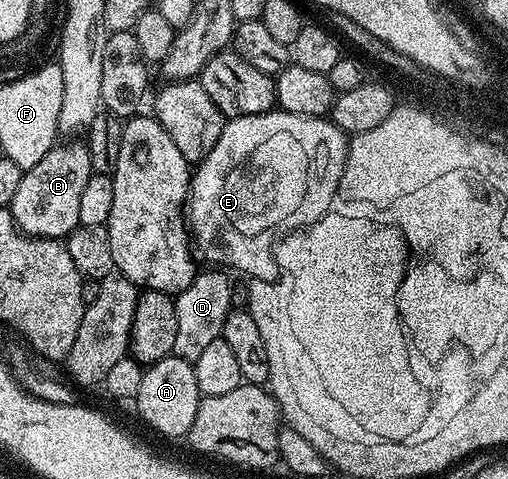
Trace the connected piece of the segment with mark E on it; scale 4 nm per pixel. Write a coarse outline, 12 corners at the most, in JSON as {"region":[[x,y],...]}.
{"region":[[231,117],[195,165],[195,251],[272,280],[273,250],[246,248],[272,204],[345,164],[331,119]]}

